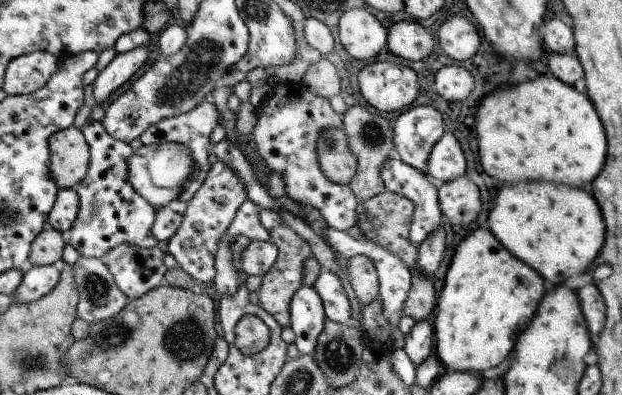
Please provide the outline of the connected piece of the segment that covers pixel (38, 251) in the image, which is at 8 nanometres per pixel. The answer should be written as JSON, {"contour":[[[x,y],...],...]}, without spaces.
{"contour":[[[46,225],[41,235],[32,244],[29,265],[31,267],[61,265],[66,246],[66,234]]]}

